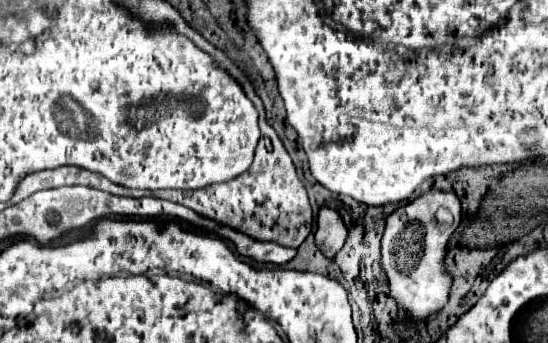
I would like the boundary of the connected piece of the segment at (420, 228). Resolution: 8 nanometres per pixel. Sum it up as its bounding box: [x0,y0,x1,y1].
[382,189,460,323]

